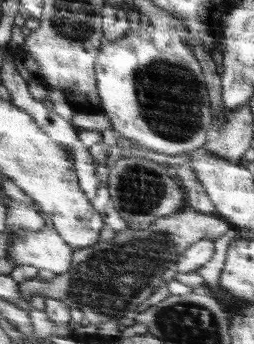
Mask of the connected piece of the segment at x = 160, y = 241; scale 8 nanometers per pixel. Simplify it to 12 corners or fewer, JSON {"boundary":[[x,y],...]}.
{"boundary":[[188,206],[73,249],[22,282],[99,326],[134,315],[162,268],[231,227]]}

